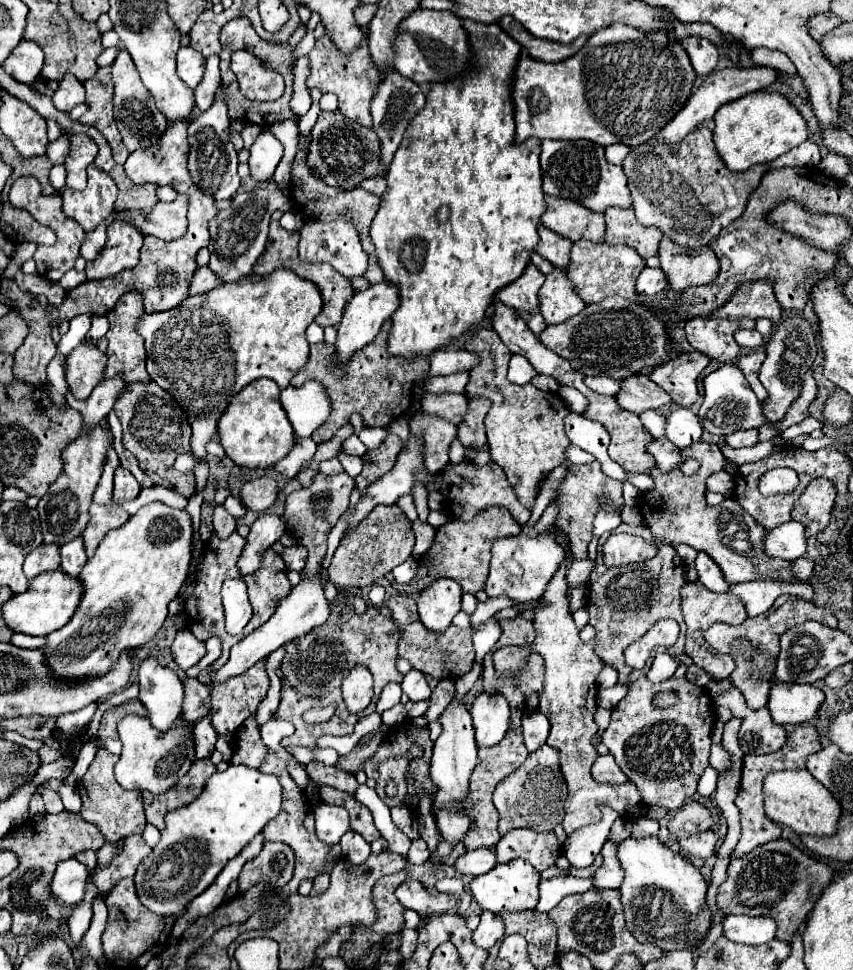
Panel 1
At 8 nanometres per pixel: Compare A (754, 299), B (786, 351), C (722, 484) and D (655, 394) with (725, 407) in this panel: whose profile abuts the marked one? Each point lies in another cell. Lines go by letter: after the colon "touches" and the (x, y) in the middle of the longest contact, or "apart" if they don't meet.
A: apart
B: touches (764, 416)
C: apart
D: apart

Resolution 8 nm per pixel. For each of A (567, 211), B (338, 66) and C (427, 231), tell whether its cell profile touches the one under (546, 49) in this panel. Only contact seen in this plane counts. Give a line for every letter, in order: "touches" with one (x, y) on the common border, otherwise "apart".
A: apart
B: apart
C: touches (513, 39)

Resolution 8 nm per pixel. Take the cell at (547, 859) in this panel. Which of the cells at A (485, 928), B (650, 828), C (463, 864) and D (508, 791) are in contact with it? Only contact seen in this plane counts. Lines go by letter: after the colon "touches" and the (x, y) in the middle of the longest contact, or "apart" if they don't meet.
A: apart
B: apart
C: touches (496, 855)
D: touches (528, 829)

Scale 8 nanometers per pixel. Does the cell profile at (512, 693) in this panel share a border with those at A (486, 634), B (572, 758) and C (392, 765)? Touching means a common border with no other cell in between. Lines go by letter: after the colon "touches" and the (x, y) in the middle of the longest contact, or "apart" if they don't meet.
A: touches (485, 655)
B: touches (523, 672)
C: apart

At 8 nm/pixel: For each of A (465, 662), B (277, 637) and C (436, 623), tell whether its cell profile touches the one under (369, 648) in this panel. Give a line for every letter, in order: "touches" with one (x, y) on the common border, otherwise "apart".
A: touches (398, 636)
B: touches (312, 628)
C: apart

